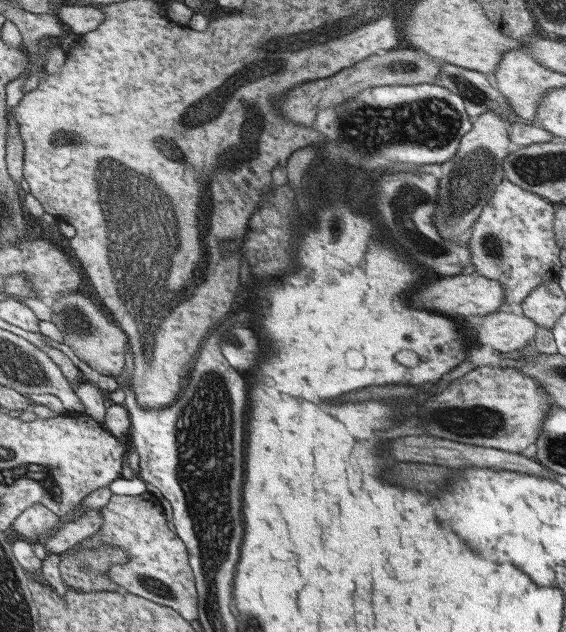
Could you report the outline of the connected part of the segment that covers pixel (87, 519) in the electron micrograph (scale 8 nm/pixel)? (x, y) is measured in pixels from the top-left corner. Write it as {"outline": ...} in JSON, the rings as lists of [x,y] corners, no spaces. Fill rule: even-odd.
{"outline":[[[88,508],[79,518],[63,522],[52,536],[40,541],[40,543],[47,554],[57,553],[60,555],[74,544],[81,543],[84,539],[96,534],[101,527],[102,521],[100,510]]]}

